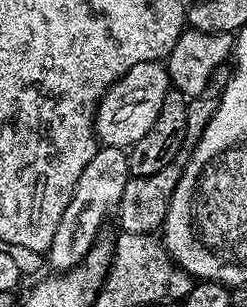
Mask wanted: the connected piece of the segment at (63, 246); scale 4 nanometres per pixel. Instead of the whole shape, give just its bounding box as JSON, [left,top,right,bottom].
[47,145,129,270]

